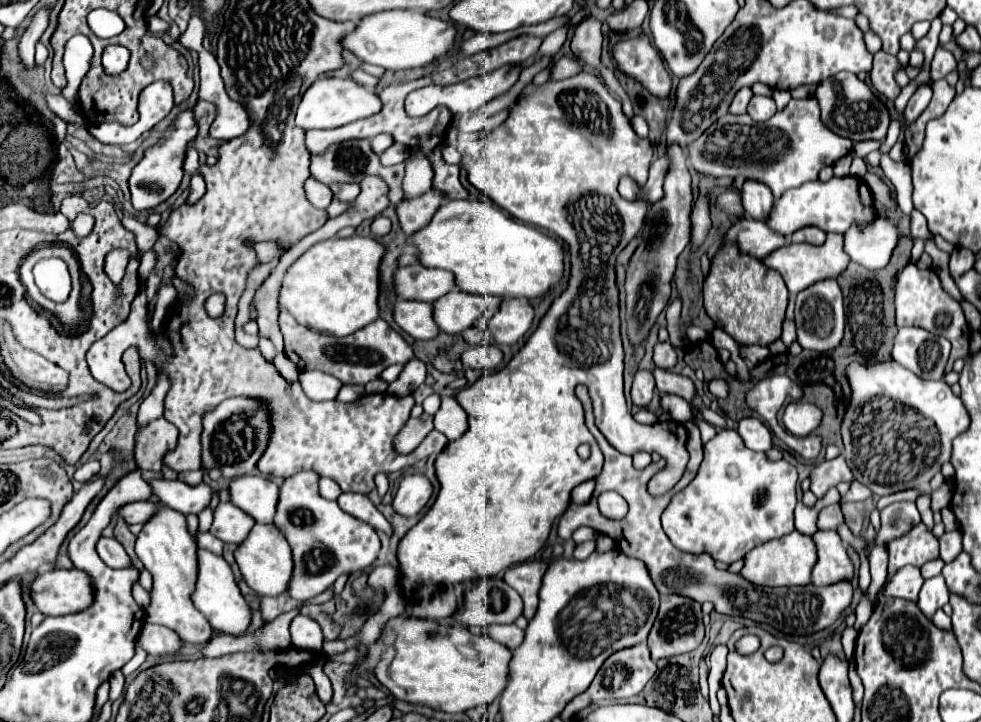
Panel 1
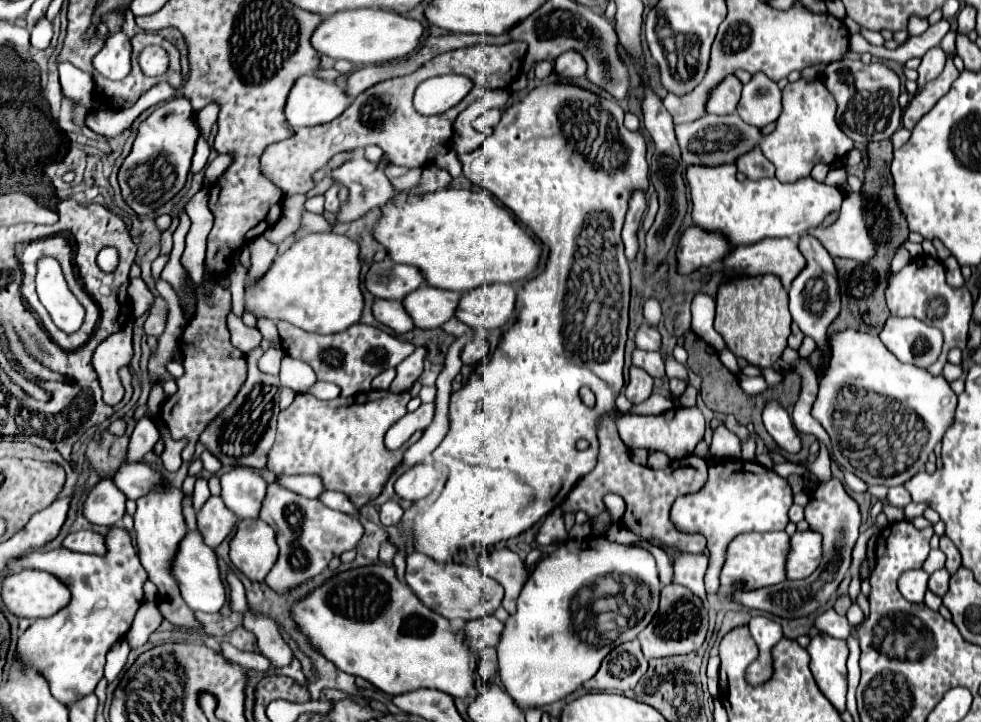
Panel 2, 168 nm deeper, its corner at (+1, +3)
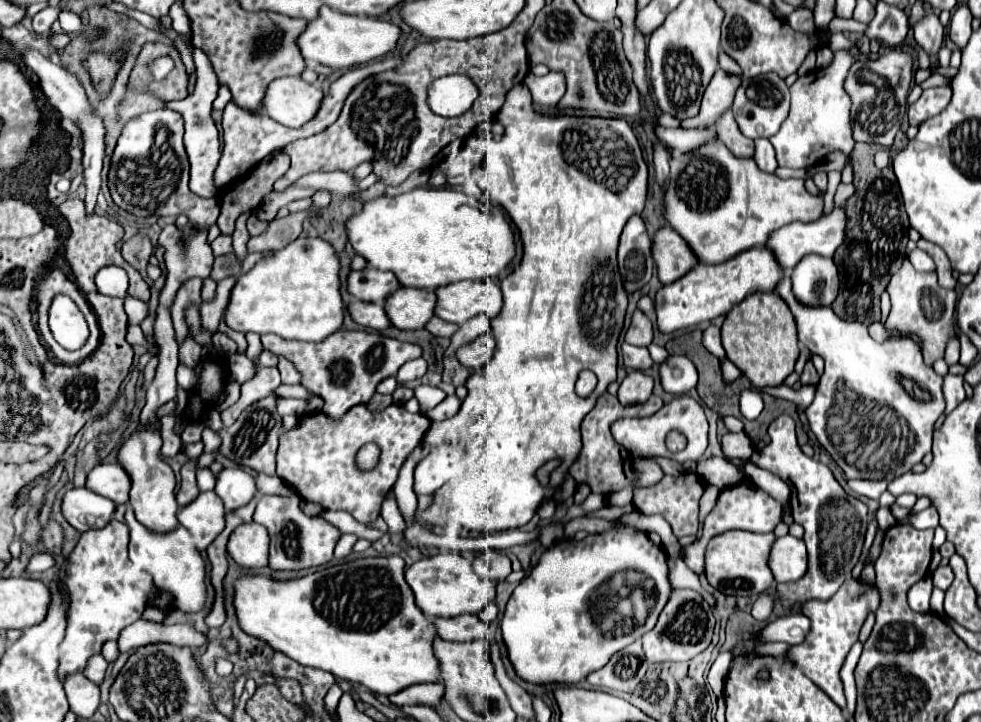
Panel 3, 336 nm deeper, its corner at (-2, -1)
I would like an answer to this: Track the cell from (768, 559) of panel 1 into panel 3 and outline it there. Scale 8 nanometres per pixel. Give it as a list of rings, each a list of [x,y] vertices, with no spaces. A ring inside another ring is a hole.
[[[731,530],[727,534],[715,536],[705,552],[707,562],[705,576],[709,584],[727,596],[755,596],[769,590],[775,582],[773,572],[769,568],[769,554],[775,538],[777,536],[773,532],[753,534],[743,530]]]

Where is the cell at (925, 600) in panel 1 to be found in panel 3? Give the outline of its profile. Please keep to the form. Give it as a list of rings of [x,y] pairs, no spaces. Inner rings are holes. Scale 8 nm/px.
[[[939,566],[939,568],[931,574],[931,578],[933,578],[933,584],[945,592],[945,590],[951,586],[951,582],[953,582],[953,570],[951,570],[949,566]]]

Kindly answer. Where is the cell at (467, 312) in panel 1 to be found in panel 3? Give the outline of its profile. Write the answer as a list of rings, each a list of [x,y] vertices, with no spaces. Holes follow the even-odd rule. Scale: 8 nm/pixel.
[[[399,288],[385,302],[387,316],[401,330],[421,330],[435,316],[437,296],[431,290]]]

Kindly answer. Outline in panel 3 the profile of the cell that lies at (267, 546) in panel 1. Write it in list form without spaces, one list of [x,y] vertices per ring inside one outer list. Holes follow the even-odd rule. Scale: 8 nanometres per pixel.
[[[261,524],[237,526],[229,538],[229,556],[243,568],[259,570],[269,564],[269,534]]]

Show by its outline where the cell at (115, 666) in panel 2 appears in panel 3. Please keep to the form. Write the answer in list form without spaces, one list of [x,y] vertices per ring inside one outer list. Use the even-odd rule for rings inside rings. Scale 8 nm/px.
[[[113,640],[105,642],[105,644],[103,644],[101,654],[103,654],[103,658],[105,658],[109,664],[113,664],[113,662],[119,658],[119,648],[117,648],[117,642],[113,642]]]

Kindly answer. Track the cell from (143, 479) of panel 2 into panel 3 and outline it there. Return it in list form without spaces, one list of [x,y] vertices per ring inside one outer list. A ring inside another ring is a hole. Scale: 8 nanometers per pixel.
[[[97,464],[87,474],[87,488],[103,494],[105,498],[127,504],[129,502],[129,490],[131,490],[131,478],[125,472],[121,464]]]

